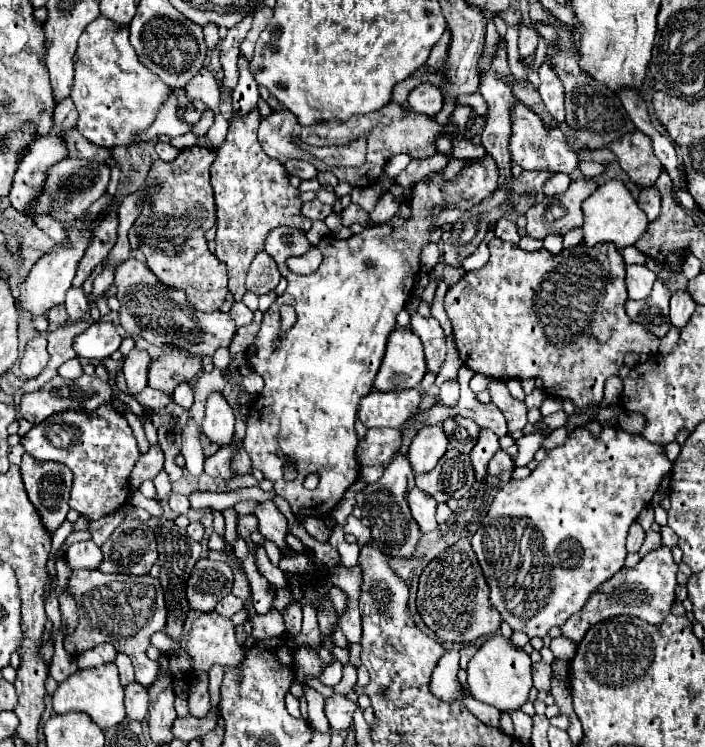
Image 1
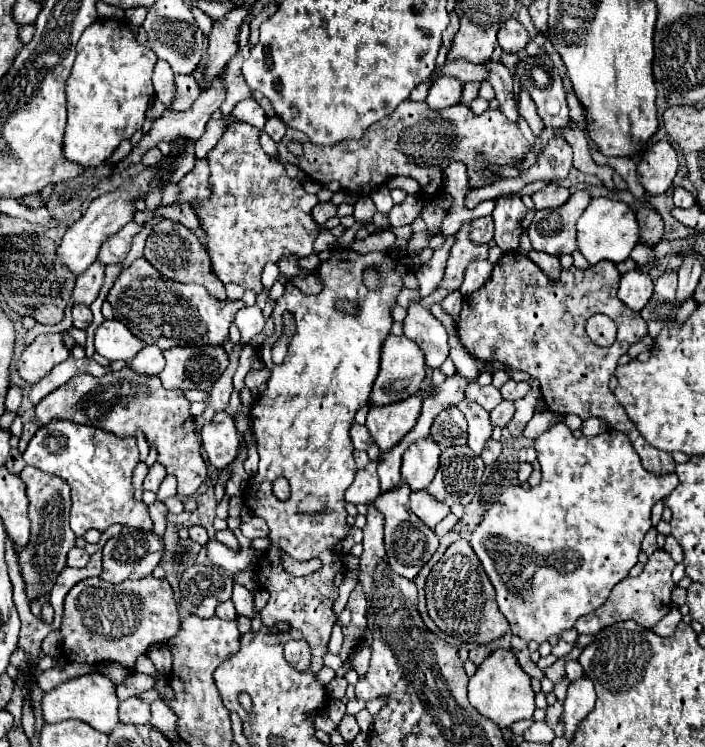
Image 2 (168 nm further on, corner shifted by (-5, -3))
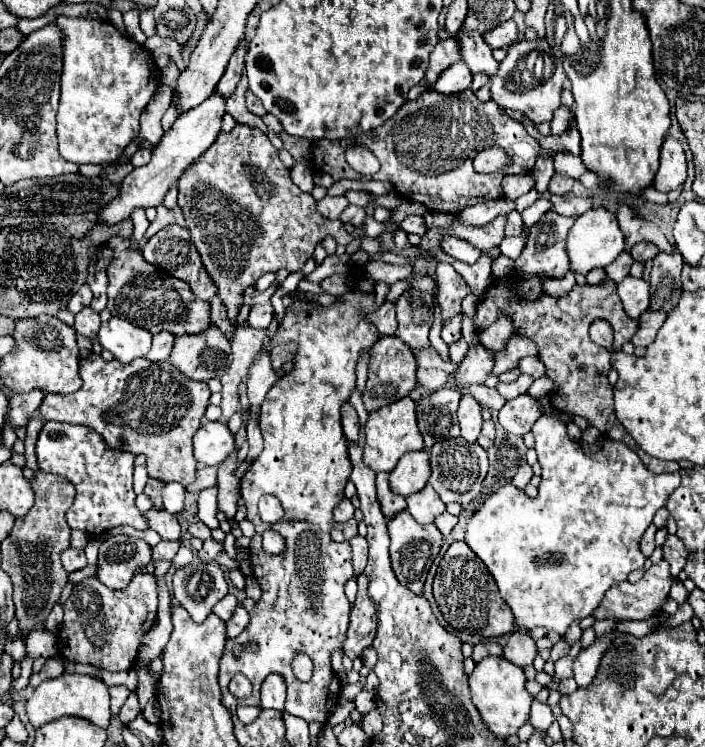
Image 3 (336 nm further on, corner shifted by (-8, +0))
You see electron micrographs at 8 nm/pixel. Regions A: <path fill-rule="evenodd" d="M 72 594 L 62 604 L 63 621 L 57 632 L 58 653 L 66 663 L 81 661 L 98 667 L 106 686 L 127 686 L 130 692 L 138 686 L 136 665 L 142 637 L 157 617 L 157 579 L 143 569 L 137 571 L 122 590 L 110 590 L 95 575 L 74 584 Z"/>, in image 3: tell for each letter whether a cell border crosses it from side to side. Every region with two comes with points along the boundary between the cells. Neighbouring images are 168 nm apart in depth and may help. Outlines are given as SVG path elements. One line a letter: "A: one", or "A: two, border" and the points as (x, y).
A: two, border (99, 668), (103, 667), (110, 671), (135, 668)

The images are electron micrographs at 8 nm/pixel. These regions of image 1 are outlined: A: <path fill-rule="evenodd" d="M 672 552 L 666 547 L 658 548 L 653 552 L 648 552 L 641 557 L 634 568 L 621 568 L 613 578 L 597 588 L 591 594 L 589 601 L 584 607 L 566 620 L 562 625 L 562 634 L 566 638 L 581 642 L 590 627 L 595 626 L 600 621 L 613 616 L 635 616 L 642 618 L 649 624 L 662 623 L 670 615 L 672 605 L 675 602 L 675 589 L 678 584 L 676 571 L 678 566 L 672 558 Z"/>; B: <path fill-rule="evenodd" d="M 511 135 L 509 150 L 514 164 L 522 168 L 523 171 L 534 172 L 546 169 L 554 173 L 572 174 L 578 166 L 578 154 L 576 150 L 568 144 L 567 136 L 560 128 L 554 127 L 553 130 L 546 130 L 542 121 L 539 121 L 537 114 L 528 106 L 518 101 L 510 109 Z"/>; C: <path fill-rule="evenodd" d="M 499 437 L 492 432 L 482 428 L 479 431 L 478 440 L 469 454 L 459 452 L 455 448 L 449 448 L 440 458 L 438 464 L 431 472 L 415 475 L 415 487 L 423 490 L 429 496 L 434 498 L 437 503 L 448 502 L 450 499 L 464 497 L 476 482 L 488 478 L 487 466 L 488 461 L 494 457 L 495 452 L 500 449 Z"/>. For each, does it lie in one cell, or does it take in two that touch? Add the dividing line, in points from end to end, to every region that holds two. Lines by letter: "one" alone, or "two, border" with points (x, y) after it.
A: one
B: one
C: two, border (469, 454), (469, 460), (474, 470), (476, 481)

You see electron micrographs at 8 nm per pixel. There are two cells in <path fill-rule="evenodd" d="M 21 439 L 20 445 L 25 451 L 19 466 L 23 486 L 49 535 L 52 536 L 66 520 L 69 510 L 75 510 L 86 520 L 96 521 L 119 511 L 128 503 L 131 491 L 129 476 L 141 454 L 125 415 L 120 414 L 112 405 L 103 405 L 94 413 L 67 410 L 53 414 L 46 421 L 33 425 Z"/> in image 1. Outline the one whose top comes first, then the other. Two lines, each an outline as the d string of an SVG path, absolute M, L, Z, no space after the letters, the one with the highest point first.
M112 405L94 413L67 410L33 425L21 438L25 453L35 461L54 461L66 465L73 475L68 505L80 517L96 521L119 511L129 501L129 476L140 459L138 443L125 415Z
M24 453L19 466L23 486L25 486L27 497L30 499L31 505L34 506L36 512L39 514L41 524L52 536L54 532L61 526L62 522L66 520L71 508L68 505L70 498L71 483L73 482L73 475L71 470L60 462L54 461L35 461L34 458L29 457L29 454Z

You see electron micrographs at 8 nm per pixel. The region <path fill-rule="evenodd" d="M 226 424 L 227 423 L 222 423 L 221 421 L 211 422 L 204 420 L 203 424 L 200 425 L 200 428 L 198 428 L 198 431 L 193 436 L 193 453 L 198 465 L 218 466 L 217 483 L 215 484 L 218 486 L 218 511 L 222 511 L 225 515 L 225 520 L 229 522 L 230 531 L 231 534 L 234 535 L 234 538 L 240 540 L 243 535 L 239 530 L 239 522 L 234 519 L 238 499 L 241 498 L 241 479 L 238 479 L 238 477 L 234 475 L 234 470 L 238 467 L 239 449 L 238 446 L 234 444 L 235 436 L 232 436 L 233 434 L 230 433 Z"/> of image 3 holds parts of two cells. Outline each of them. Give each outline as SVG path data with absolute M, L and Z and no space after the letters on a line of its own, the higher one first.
M204 420L193 436L193 453L198 465L218 466L234 451L234 437L227 423Z
M238 446L234 447L234 451L226 457L226 461L222 462L217 470L218 511L222 511L225 520L229 522L231 534L236 540L242 538L242 532L239 530L239 522L234 519L237 511L238 499L241 498L241 479L234 475L234 470L238 467Z

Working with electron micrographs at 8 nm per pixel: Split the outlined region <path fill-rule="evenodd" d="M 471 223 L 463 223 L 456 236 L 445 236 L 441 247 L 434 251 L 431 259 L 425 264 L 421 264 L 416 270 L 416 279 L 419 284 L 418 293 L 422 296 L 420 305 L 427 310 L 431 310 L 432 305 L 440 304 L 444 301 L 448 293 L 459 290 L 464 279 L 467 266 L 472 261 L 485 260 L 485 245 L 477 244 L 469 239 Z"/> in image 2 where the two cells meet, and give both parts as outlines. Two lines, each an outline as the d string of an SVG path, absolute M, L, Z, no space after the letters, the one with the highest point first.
M468 222L463 223L459 228L454 245L451 246L444 277L439 284L439 288L431 295L420 299L420 305L425 309L431 310L432 305L442 303L447 298L448 293L459 290L467 266L472 261L485 260L485 245L475 245L476 243L469 239L470 231L471 223Z
M455 236L444 237L441 247L434 251L431 259L425 264L421 264L416 270L416 279L419 284L418 293L422 296L431 295L439 288L439 284L444 277L446 262L450 254L451 246L454 245Z

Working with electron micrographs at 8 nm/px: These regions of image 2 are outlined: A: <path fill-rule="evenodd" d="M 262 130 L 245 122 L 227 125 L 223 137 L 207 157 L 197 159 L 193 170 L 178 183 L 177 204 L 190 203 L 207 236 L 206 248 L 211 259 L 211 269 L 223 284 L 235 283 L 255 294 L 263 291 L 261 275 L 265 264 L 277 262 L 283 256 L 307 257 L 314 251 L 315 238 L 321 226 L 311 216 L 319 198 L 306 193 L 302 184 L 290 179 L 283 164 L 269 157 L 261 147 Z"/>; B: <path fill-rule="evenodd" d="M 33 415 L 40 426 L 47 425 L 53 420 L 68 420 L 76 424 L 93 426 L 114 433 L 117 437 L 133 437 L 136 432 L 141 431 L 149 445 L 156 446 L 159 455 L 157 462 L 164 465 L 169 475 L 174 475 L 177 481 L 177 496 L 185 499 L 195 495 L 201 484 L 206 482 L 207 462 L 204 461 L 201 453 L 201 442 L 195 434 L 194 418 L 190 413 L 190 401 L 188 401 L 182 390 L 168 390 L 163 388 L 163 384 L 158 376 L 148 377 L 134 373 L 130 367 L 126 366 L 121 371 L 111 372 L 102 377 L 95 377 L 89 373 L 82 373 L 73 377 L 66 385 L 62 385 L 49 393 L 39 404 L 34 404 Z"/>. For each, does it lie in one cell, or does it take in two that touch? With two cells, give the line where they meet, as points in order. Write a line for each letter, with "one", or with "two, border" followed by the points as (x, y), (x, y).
A: two, border (206, 157), (209, 167), (208, 182), (210, 184), (210, 194), (204, 200), (192, 204)
B: one

